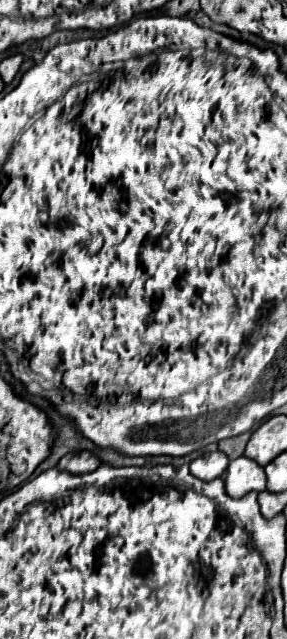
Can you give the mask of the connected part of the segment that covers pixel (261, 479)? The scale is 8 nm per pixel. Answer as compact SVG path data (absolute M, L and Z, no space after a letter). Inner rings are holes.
M241 455L239 459L233 459L223 475L225 479L225 489L231 497L239 499L249 491L263 491L267 485L265 479L265 471L263 467L259 467L259 463L245 459L245 455Z

